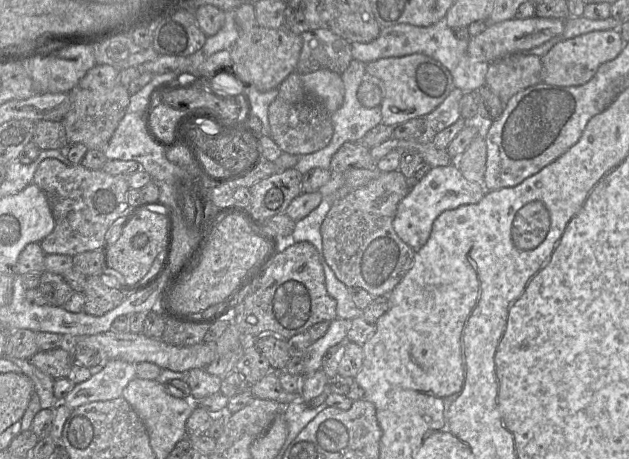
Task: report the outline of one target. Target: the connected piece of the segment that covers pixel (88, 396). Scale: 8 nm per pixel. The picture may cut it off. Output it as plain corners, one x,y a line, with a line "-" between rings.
109,359
101,371
91,375
73,389
59,403
70,410
95,402
113,400
122,396
127,384
136,377
135,365
119,359

